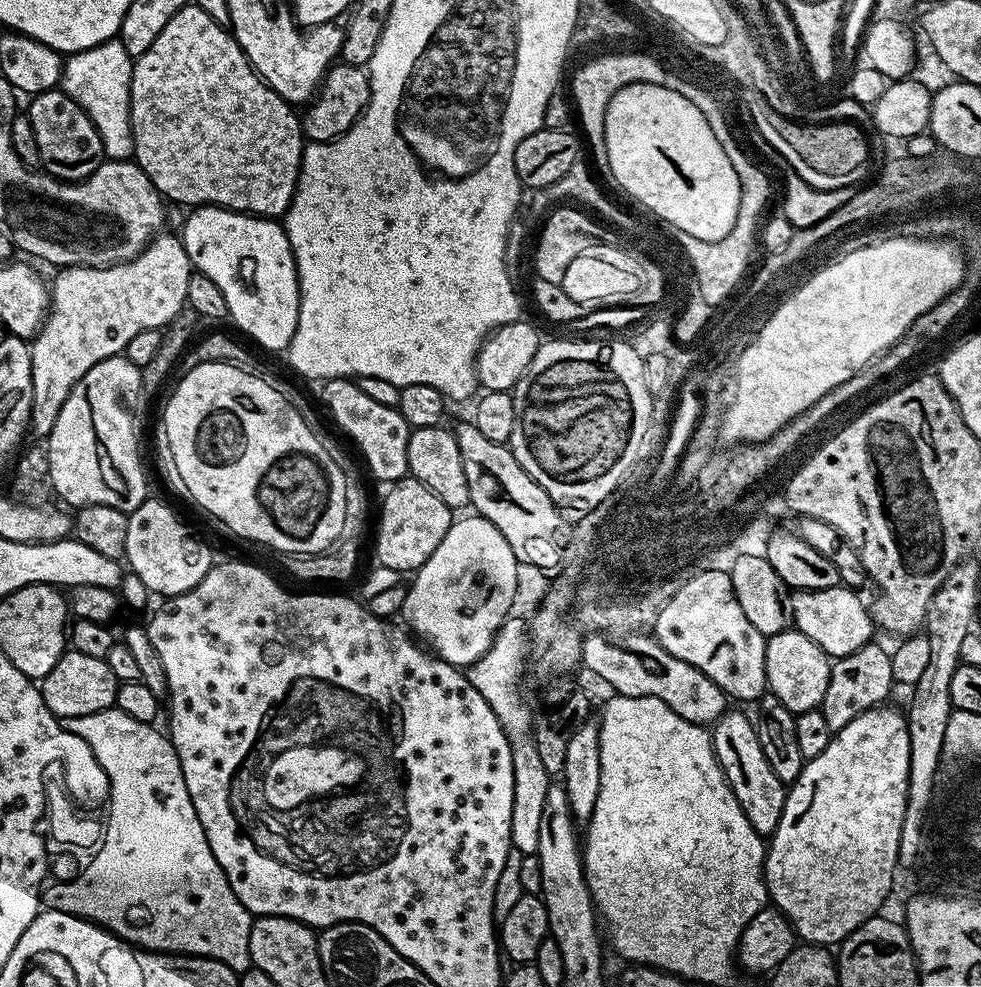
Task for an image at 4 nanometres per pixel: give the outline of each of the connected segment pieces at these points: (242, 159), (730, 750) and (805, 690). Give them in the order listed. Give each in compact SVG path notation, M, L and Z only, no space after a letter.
M189 2L170 22L166 22L162 34L154 38L150 50L146 54L135 57L132 65L132 146L135 163L140 165L154 182L165 201L176 206L203 206L213 204L216 208L228 208L231 212L246 212L249 216L265 218L280 218L292 205L296 193L296 183L300 177L300 163L304 157L306 137L302 127L301 117L297 109L287 100L278 95L272 87L264 83L264 79L252 68L251 62L240 48L240 43L223 23L219 24L204 8L199 8L196 2Z
M725 711L724 715L711 725L712 749L750 826L754 826L754 830L762 838L768 838L778 826L778 818L782 818L786 786L780 781L778 774L770 770L770 762L766 762L766 754L762 754L755 723L749 717L747 720L742 713L732 711Z
M785 630L766 639L767 691L777 696L782 706L794 714L815 712L819 709L830 682L830 658L806 634Z

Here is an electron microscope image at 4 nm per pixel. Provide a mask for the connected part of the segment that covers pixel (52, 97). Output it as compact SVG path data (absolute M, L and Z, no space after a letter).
M59 87L51 88L49 92L37 92L31 97L32 105L26 109L28 120L34 126L34 138L38 138L38 154L43 171L56 180L79 182L85 180L106 157L102 138L90 122L86 110L74 102Z

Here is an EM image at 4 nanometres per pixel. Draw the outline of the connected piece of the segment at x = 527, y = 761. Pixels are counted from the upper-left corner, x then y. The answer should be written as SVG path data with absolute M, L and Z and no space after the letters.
M505 620L504 625L496 632L496 636L492 639L490 650L486 650L477 664L471 665L470 679L472 685L482 694L482 698L486 698L486 702L490 702L490 706L494 710L494 714L498 718L498 722L502 726L502 730L506 734L506 738L510 742L510 750L512 751L512 777L514 778L514 802L512 803L512 848L520 854L528 854L534 848L534 825L537 823L538 815L538 792L536 796L536 772L538 773L538 765L536 762L536 746L532 742L532 722L533 713L528 713L528 704L524 701L524 696L520 693L520 675L526 672L526 661L529 649L529 625L523 620Z

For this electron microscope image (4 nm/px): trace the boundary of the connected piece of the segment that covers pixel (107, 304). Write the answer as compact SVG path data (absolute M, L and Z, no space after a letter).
M157 234L142 249L141 252L132 260L127 260L121 264L115 264L109 268L74 268L64 266L56 273L56 277L50 284L50 307L44 317L44 322L40 326L40 331L30 340L30 351L32 354L32 423L30 425L31 435L34 437L47 438L54 430L54 422L58 422L58 414L62 414L62 406L66 402L66 398L70 394L70 390L74 390L74 386L82 377L87 374L91 368L98 366L98 362L102 362L111 356L118 356L123 353L124 347L130 342L130 338L134 338L134 334L142 334L142 330L150 330L151 328L163 329L173 318L187 305L186 286L190 283L193 274L193 266L190 258L184 249L183 239L179 235L164 236L165 234Z

